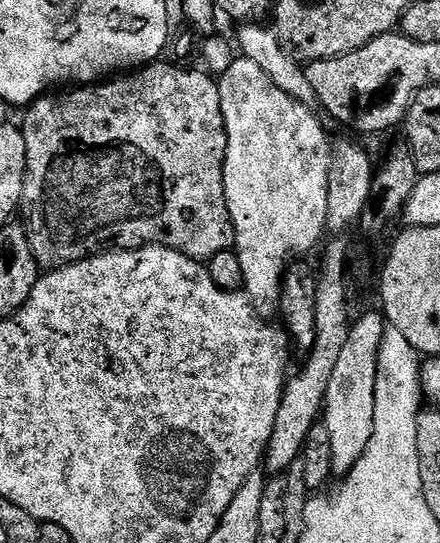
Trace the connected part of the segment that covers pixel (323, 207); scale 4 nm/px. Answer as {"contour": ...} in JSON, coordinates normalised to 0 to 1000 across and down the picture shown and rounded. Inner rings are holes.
{"contour":[[[552,103],[527,112],[509,136],[498,138],[495,157],[505,177],[505,210],[518,243],[518,273],[514,276],[514,295],[509,297],[509,344],[514,346],[514,365],[523,383],[527,411],[536,422],[536,451],[532,455],[541,479],[550,479],[550,508],[555,510],[555,534],[566,549],[600,556],[634,558],[641,549],[641,521],[645,517],[645,499],[655,495],[659,484],[675,471],[691,471],[698,460],[709,460],[718,451],[730,451],[727,436],[741,431],[743,416],[743,324],[752,298],[755,262],[745,247],[736,241],[736,232],[707,210],[709,203],[698,193],[661,180],[639,162],[625,158],[614,140],[586,125],[586,118]]]}

